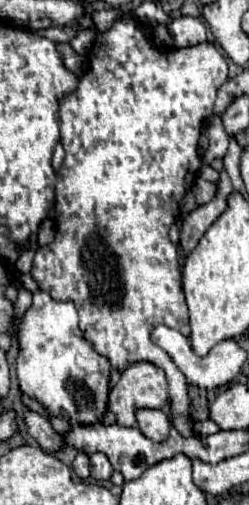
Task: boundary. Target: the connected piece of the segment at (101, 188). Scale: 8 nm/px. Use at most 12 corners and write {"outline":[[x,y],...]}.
{"outline":[[98,34],[60,104],[56,238],[32,278],[192,436],[168,238],[228,64]]}

